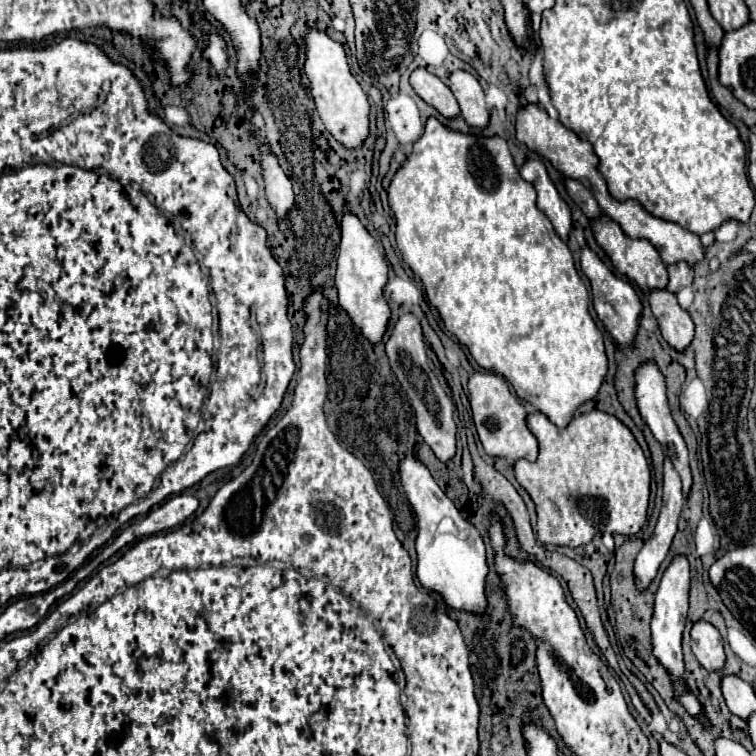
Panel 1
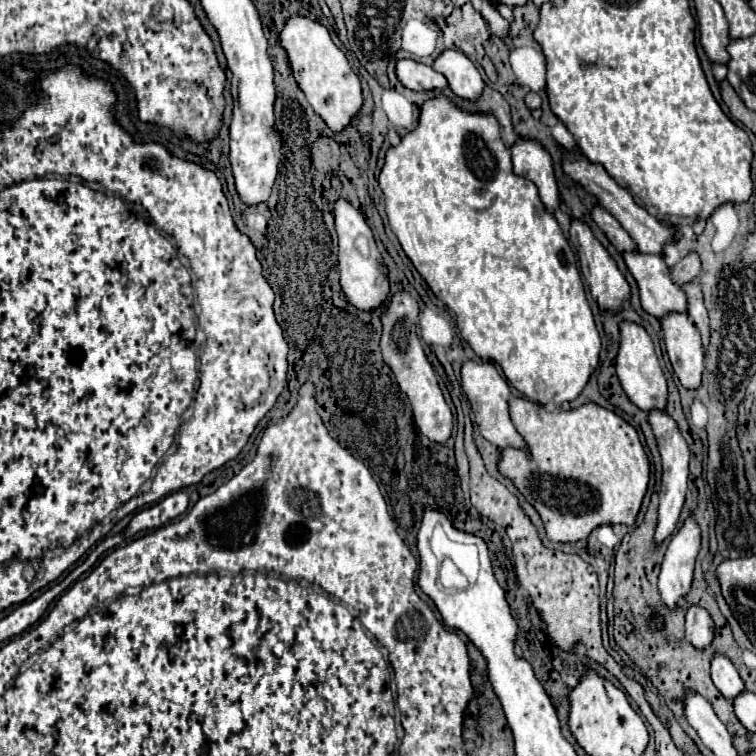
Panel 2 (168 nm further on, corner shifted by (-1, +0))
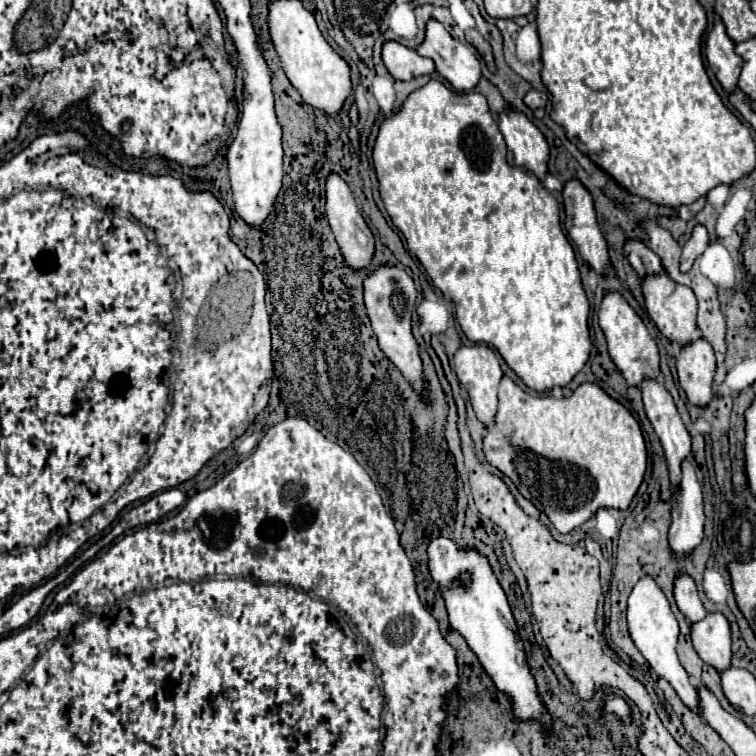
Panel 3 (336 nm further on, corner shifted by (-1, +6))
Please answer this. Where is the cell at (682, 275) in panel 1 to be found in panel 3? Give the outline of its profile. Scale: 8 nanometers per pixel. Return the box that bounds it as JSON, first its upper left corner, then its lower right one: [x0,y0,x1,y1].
[680,225,708,273]

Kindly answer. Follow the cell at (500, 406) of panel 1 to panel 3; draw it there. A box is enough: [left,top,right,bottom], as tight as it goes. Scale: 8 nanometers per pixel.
[454,345,502,427]

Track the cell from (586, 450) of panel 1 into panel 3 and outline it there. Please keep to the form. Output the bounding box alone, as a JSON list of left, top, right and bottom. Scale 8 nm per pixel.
[482,377,646,533]

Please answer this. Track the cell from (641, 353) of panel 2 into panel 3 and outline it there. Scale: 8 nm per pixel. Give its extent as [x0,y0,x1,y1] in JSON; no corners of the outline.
[598,291,660,385]

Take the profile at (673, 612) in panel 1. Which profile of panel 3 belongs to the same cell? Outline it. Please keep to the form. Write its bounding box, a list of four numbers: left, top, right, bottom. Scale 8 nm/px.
[668,459,704,555]

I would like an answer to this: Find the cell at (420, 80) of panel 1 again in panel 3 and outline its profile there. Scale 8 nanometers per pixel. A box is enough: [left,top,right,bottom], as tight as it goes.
[382,41,434,81]

